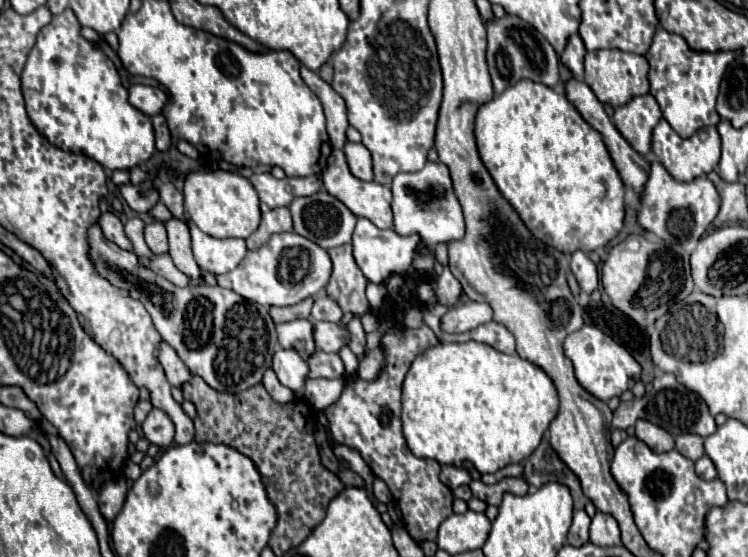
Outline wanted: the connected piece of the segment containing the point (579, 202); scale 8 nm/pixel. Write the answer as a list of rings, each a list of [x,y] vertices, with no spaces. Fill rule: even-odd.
[[[519,80],[501,96],[481,104],[475,116],[475,138],[483,164],[493,176],[501,194],[519,212],[525,226],[545,244],[561,250],[591,252],[617,236],[625,216],[623,180],[603,144],[603,138],[577,112],[577,108],[545,84]]]

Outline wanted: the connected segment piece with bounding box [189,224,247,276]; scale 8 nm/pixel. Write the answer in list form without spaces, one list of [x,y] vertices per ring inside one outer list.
[[[195,224],[191,228],[191,238],[193,238],[193,254],[201,270],[211,272],[213,276],[225,274],[233,270],[247,254],[245,240],[239,238],[211,238],[205,232],[201,232]]]

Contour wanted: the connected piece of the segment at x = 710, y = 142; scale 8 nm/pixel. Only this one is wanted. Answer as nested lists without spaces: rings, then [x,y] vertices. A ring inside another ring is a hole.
[[[661,120],[653,130],[653,152],[663,162],[667,172],[681,182],[691,182],[697,176],[705,176],[719,164],[721,156],[721,138],[715,126],[705,126],[699,132],[695,132],[691,138],[681,138],[667,120]]]

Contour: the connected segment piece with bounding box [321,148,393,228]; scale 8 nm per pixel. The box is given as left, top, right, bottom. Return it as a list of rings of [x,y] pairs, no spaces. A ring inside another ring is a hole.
[[[333,148],[329,158],[327,158],[327,168],[323,170],[323,186],[325,190],[339,198],[355,216],[365,216],[369,218],[375,226],[379,228],[393,228],[393,212],[391,212],[391,190],[377,184],[377,182],[363,182],[359,178],[355,178],[347,166],[347,160],[345,160],[345,154],[343,150],[337,150]]]

